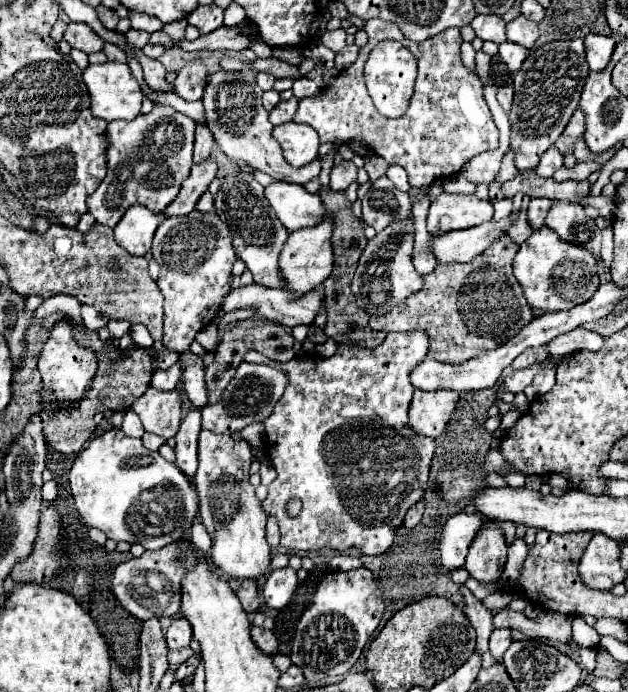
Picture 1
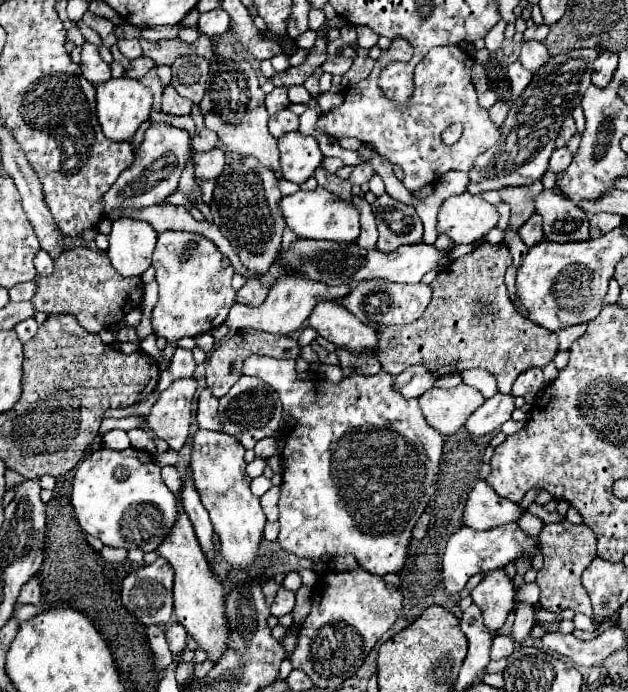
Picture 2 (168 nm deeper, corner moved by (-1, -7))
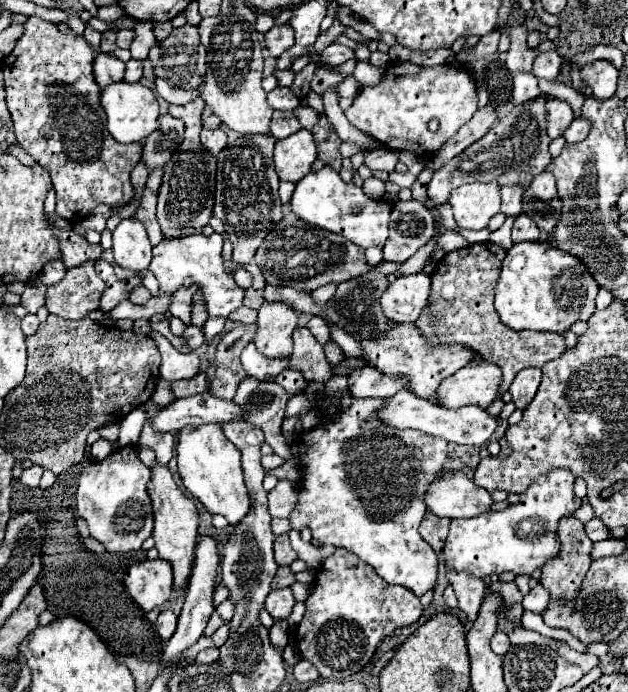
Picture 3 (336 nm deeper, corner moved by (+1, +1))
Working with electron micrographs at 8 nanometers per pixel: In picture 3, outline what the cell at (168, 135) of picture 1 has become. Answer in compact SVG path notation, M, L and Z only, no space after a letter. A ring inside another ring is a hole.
M163 115L157 119L159 129L155 129L143 143L143 153L141 153L141 163L153 171L153 169L163 169L177 147L183 141L183 131L185 125L181 119L175 119L171 115Z

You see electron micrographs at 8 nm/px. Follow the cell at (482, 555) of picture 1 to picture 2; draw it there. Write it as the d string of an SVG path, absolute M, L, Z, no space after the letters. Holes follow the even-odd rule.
M501 569L487 573L487 577L471 591L471 599L481 609L487 631L495 637L515 607L513 581Z

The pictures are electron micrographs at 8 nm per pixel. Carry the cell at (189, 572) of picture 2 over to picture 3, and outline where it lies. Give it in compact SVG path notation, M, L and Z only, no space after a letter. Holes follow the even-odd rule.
M157 463L151 471L153 471L153 481L149 483L149 495L153 501L153 515L155 515L155 529L153 529L155 547L159 551L159 557L167 559L173 565L173 591L183 595L189 585L189 577L191 577L191 569L193 569L193 561L195 561L197 525L199 525L197 507L195 507L193 499L189 499L177 487L167 465Z

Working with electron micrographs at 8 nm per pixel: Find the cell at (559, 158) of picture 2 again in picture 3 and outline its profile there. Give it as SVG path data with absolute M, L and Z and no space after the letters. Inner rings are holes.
M575 119L571 125L569 125L569 129L565 131L565 143L567 145L575 145L575 143L579 143L579 141L583 141L585 137L587 137L587 133L589 133L589 123L587 123L587 119Z

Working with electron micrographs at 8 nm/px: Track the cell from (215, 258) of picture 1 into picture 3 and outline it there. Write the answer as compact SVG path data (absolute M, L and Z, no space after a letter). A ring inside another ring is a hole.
M213 233L211 237L205 235L187 235L187 237L175 237L175 239L163 239L159 245L153 247L153 259L149 265L149 271L159 279L159 295L151 297L145 305L133 305L131 301L123 301L117 307L113 307L111 315L113 319L151 319L153 315L165 315L169 313L169 305L173 301L173 293L181 287L187 287L185 283L197 285L203 297L203 305L207 309L209 317L225 317L239 309L243 305L243 295L245 289L241 289L233 277L225 271L223 267L223 257L221 257L221 247L223 239L221 235Z

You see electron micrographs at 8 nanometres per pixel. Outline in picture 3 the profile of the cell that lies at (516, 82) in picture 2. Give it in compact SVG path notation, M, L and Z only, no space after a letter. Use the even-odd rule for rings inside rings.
M527 71L513 73L513 103L525 103L539 95L541 91L537 87L537 77L533 73Z

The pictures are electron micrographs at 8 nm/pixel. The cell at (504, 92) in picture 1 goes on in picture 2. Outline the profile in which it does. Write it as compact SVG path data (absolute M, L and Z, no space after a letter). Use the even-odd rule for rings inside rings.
M497 101L497 103L489 109L489 119L491 119L497 127L501 127L501 123L503 123L505 117L507 117L507 111L509 111L509 105Z

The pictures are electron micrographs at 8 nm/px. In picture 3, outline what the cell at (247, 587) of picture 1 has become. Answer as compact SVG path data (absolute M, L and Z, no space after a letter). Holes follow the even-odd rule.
M279 567L279 569L277 569L277 573L275 573L275 577L273 577L271 587L273 587L273 589L289 587L293 581L295 581L295 573L293 573L289 567Z

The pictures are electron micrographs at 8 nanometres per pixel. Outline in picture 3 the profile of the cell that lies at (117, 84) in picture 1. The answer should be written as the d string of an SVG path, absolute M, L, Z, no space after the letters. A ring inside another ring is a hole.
M117 81L113 85L105 85L99 95L101 107L107 115L107 129L119 143L133 143L143 141L149 133L157 129L157 117L159 117L159 105L153 95L153 91L141 83L129 83L129 81Z

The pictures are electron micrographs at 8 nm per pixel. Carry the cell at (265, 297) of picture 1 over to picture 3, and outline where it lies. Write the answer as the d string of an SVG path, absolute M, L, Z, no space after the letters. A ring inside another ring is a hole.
M391 323L391 327L379 335L377 339L355 339L361 345L363 359L375 369L387 375L407 375L411 379L411 391L423 399L433 399L437 393L437 385L467 365L473 351L463 345L435 345L429 347L413 323Z

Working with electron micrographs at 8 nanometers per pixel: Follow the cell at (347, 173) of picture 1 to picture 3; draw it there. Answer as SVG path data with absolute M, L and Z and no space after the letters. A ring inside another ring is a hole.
M379 147L379 149L375 149L375 151L365 153L365 165L367 165L371 171L379 171L379 169L383 169L383 171L393 171L393 169L395 169L395 163L397 163L397 157L399 157L397 151Z

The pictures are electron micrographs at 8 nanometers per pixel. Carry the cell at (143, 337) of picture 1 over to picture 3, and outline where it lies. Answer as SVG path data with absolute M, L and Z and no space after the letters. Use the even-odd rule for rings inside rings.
M151 331L149 337L157 343L161 351L161 365L159 365L159 375L161 379L175 381L175 379L191 379L199 371L199 357L197 353L179 353L167 337L163 337L157 331Z

